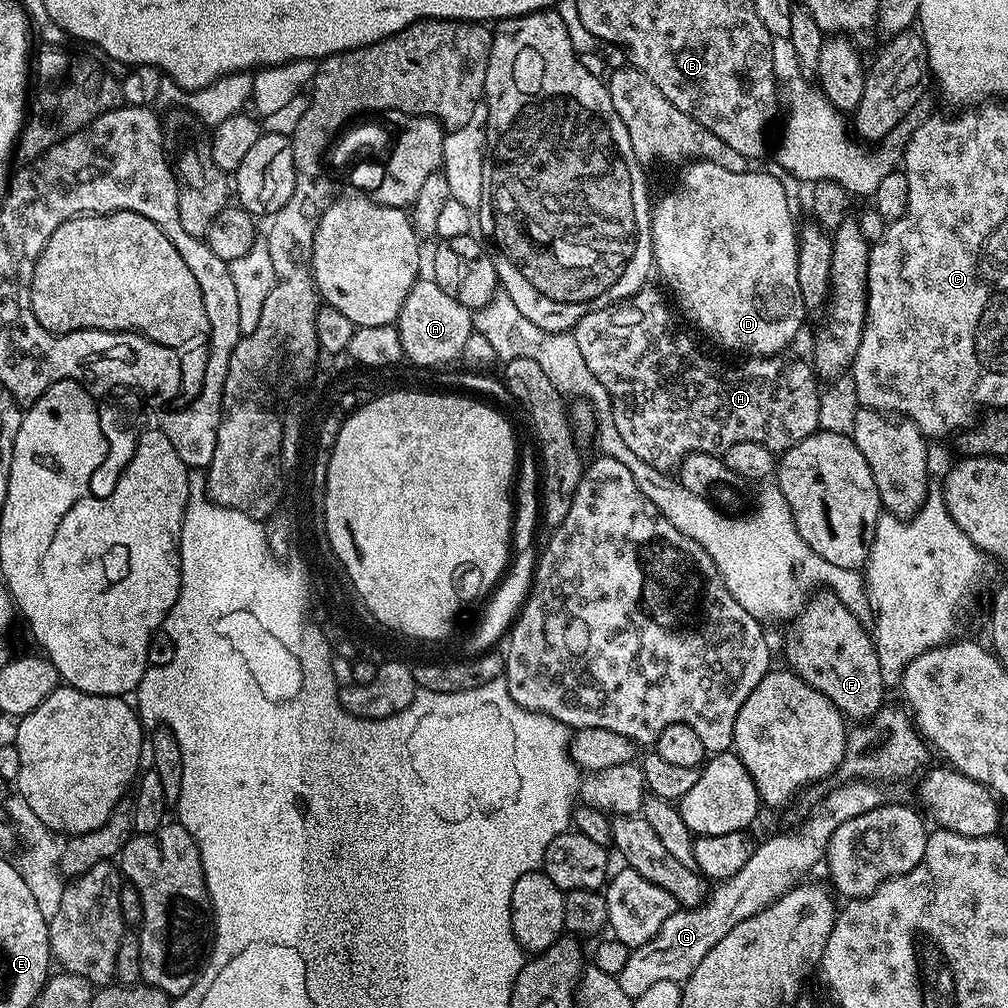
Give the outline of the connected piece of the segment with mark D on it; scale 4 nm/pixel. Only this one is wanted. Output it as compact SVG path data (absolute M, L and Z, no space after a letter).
M693 159L683 165L680 177L676 185L661 198L655 201L652 209L652 259L655 271L660 271L662 279L668 283L672 296L680 308L690 308L690 320L698 331L709 336L720 348L729 348L732 352L748 352L749 357L753 356L774 356L783 353L784 347L795 338L804 324L806 309L802 290L798 290L798 224L792 221L792 208L788 205L788 192L784 189L784 180L781 177L772 175L771 171L735 172L729 168L718 166L709 160Z

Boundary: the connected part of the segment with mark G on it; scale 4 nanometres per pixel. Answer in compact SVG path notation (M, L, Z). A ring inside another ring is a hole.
M854 778L843 782L830 791L793 832L780 832L761 844L759 841L753 847L746 866L742 866L738 874L717 883L707 899L696 908L680 908L670 914L670 918L662 922L662 930L658 930L650 942L631 949L626 966L618 975L622 990L635 998L650 990L654 982L687 980L690 974L694 974L698 962L702 962L702 958L706 958L712 947L722 942L722 938L726 938L726 934L730 934L738 922L754 918L754 914L780 900L807 877L804 875L819 860L821 863L825 859L830 838L834 838L834 830L838 830L842 822L850 822L850 818L866 814L867 810L874 810L889 801L890 796L883 789L885 787L875 781Z

